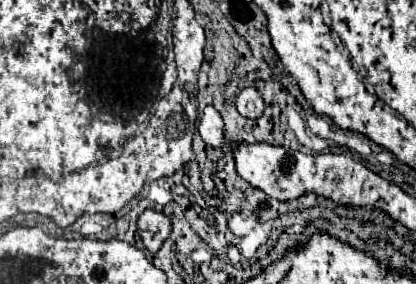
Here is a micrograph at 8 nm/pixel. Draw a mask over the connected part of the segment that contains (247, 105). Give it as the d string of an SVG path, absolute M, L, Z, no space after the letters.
M243 89L239 95L237 95L237 111L245 117L257 117L263 113L263 99L259 95L257 89Z

